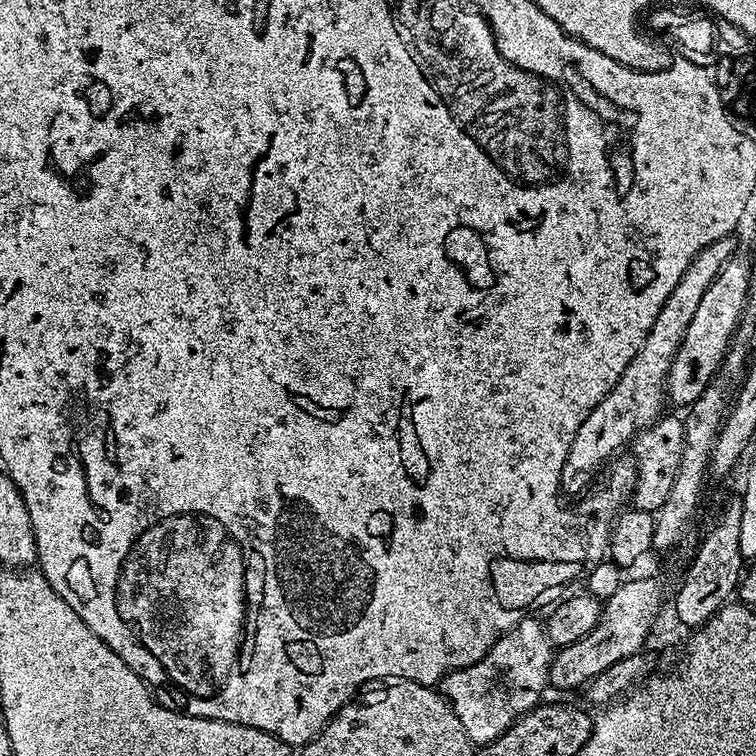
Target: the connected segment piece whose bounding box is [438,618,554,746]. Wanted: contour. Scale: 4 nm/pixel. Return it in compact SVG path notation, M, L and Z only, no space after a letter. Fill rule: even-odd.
M525 618L508 629L503 636L494 642L491 650L478 662L465 668L456 668L440 681L438 688L448 705L454 710L458 722L462 722L462 730L466 730L466 738L474 746L483 746L494 742L518 717L524 716L530 709L541 703L544 688L549 687L548 671L554 655L554 646L544 632L543 623L538 619Z

